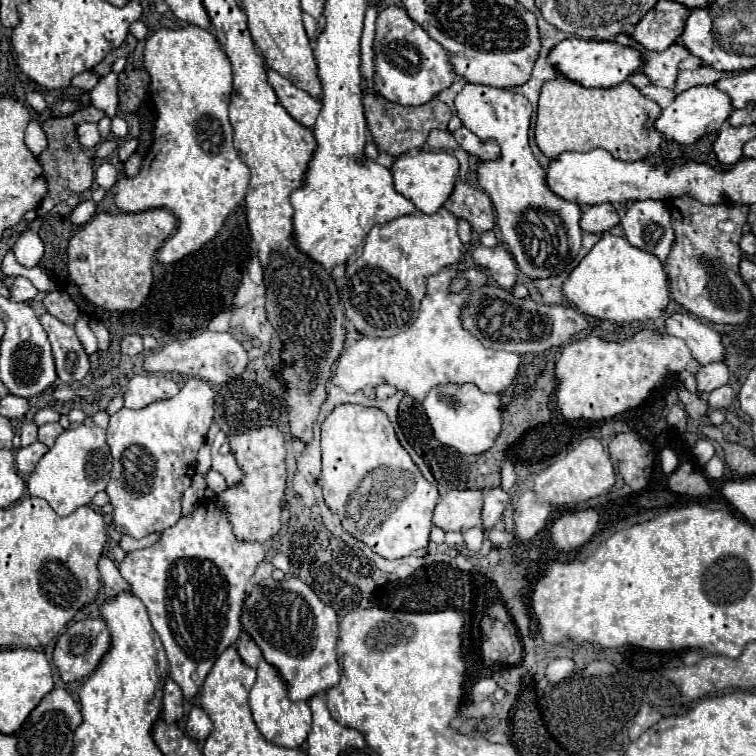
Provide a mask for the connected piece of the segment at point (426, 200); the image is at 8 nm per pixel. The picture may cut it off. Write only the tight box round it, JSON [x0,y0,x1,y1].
[392,150,458,214]

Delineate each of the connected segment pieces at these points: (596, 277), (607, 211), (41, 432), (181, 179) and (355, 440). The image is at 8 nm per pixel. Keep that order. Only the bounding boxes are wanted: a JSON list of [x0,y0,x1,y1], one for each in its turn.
[[562,234,670,322],[580,204,620,232],[38,422,64,448],[114,24,250,264],[322,404,438,560]]

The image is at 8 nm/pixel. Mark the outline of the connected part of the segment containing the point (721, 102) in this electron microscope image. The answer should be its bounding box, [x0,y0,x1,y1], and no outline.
[654,86,732,144]

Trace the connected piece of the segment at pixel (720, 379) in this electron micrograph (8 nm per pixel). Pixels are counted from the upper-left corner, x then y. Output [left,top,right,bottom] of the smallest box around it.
[696,362,728,392]

